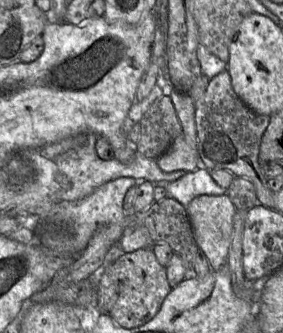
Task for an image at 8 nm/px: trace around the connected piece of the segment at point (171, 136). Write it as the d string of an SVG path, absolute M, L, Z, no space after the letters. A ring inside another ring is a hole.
M168 95L158 99L139 122L140 138L136 151L146 158L157 159L183 134L183 128Z

